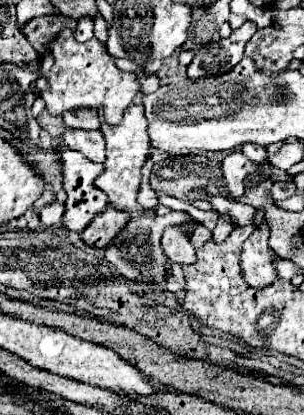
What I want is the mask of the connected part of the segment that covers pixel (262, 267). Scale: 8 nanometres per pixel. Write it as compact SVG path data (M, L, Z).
M259 225L251 239L243 243L243 253L241 253L241 269L245 275L245 281L251 287L265 287L277 279L277 271L271 265L271 255L273 249L267 247L269 239L269 225Z

